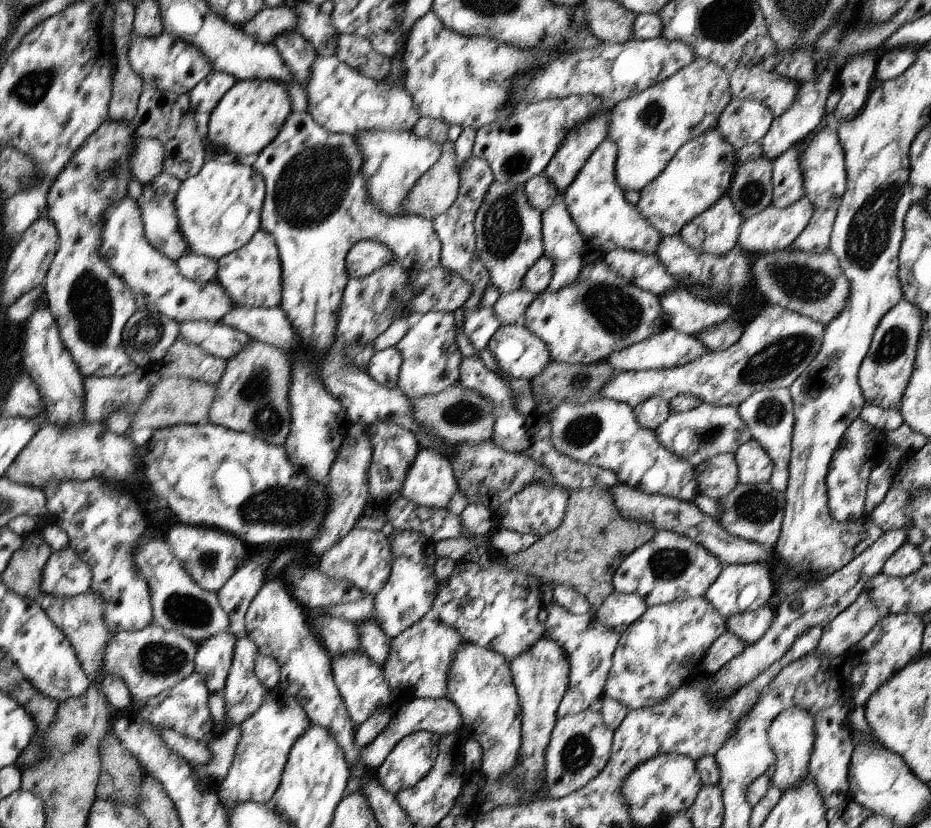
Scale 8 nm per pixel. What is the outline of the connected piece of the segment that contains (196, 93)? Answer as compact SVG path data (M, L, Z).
M211 71L206 79L189 92L192 112L195 113L196 124L202 132L208 127L212 111L236 82L236 77L231 74Z

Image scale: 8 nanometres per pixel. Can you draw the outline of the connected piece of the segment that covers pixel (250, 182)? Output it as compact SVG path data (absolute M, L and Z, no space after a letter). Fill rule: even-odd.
M240 159L229 164L207 161L196 176L182 182L174 206L180 234L186 240L190 253L219 261L250 242L262 228L266 181L251 167L251 163Z

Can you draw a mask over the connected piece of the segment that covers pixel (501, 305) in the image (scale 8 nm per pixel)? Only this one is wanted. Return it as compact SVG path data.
M519 288L514 292L500 293L493 305L494 314L504 326L521 322L526 308L534 302L534 298L538 298L538 295L526 288Z

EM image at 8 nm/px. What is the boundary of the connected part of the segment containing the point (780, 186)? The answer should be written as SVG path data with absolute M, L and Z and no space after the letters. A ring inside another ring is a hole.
M822 121L805 139L791 146L773 161L773 198L772 204L779 209L798 202L806 195L804 192L804 178L800 168L800 154L827 124Z

